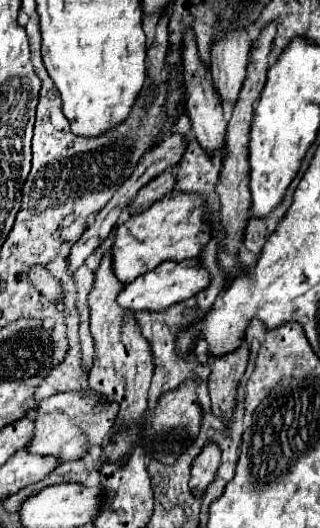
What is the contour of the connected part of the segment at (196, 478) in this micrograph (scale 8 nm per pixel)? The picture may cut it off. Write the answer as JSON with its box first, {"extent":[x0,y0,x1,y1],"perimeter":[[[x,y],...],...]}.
{"extent":[191,443,221,495],"perimeter":[[[207,443],[197,459],[191,465],[191,489],[195,495],[201,495],[207,485],[215,479],[215,471],[221,461],[221,449],[217,443]]]}

